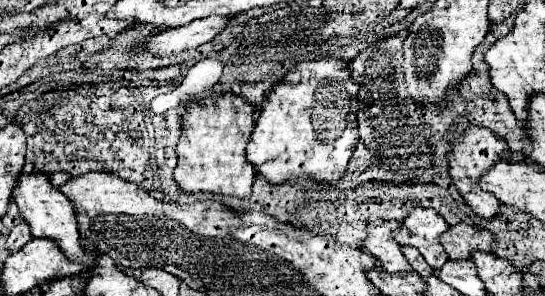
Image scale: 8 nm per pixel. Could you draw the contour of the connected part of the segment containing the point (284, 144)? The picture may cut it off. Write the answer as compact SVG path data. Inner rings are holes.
M322 57L316 61L300 63L284 79L296 79L296 83L278 83L266 97L254 133L246 147L248 161L270 185L282 185L290 179L300 177L310 177L318 183L332 183L334 179L342 179L358 143L358 97L350 97L354 99L354 111L346 115L346 127L342 127L342 135L338 135L338 139L322 143L322 139L318 139L318 131L314 131L314 95L318 95L318 87L322 87L322 83L346 81L338 79L336 57Z

